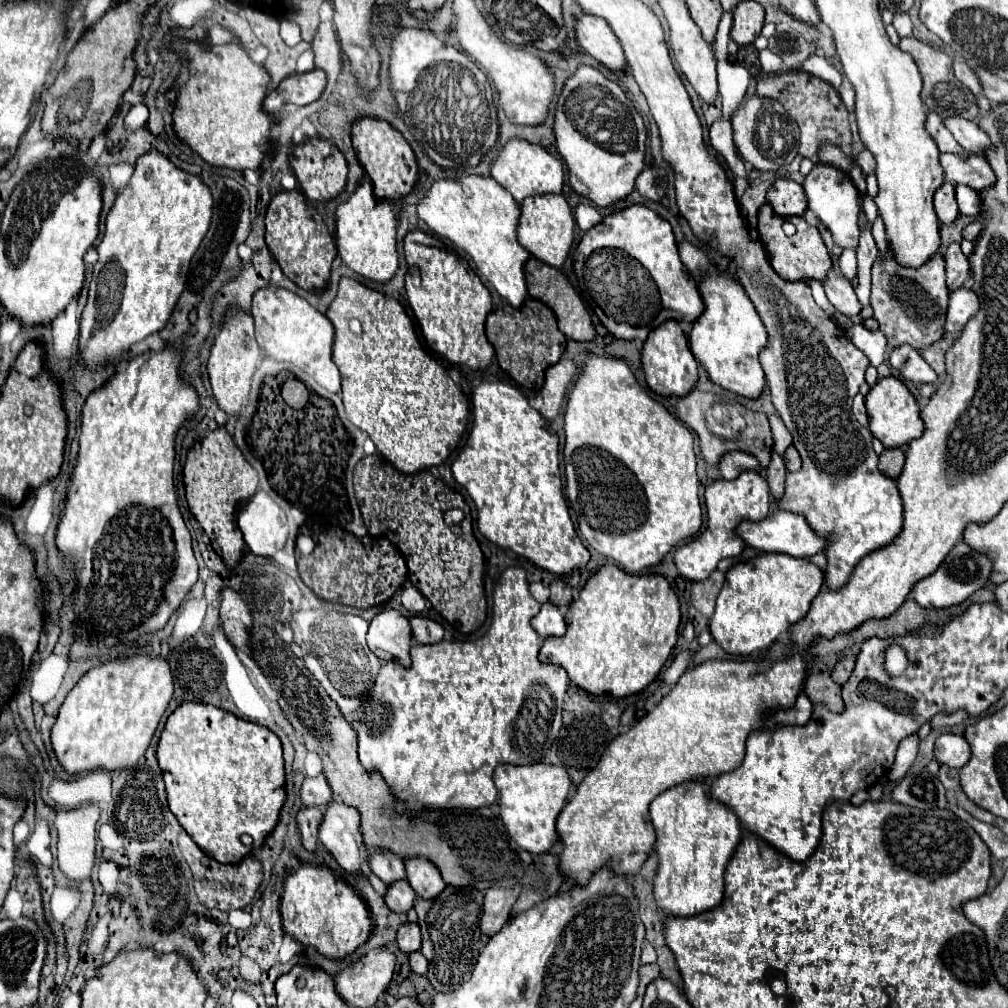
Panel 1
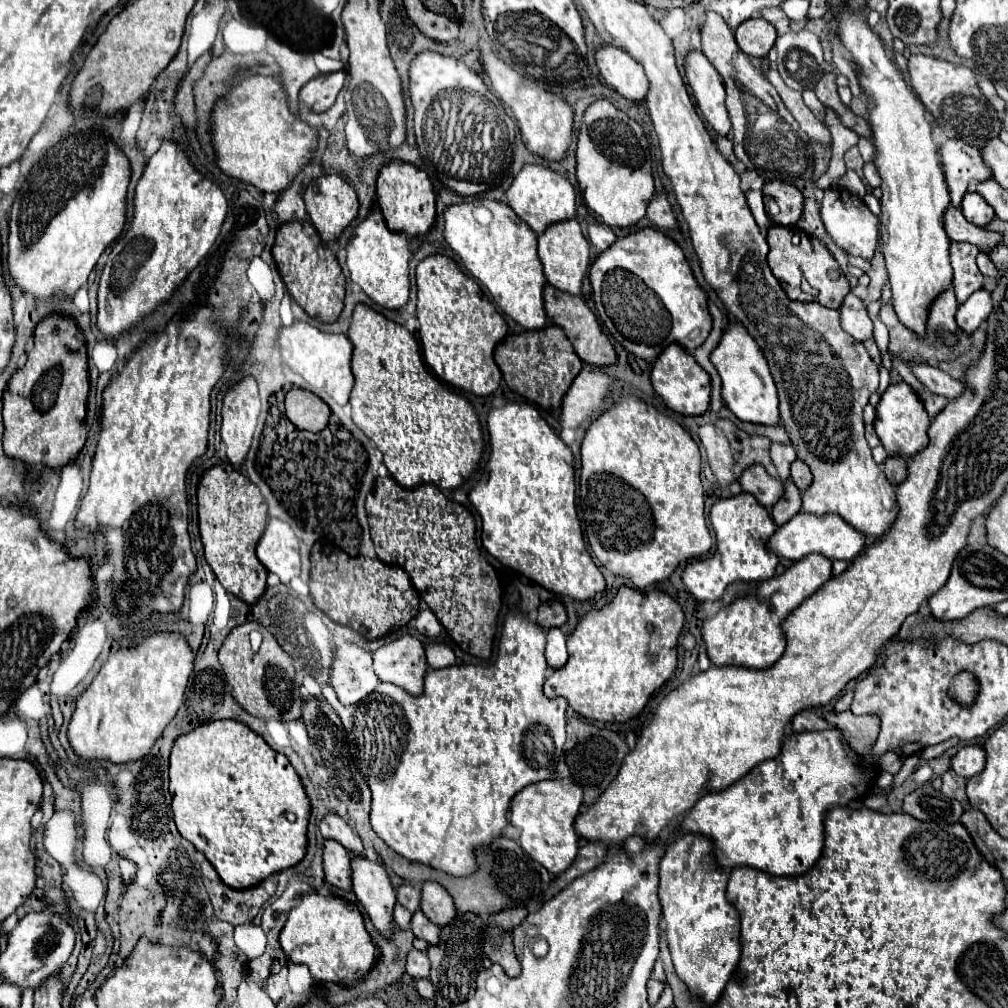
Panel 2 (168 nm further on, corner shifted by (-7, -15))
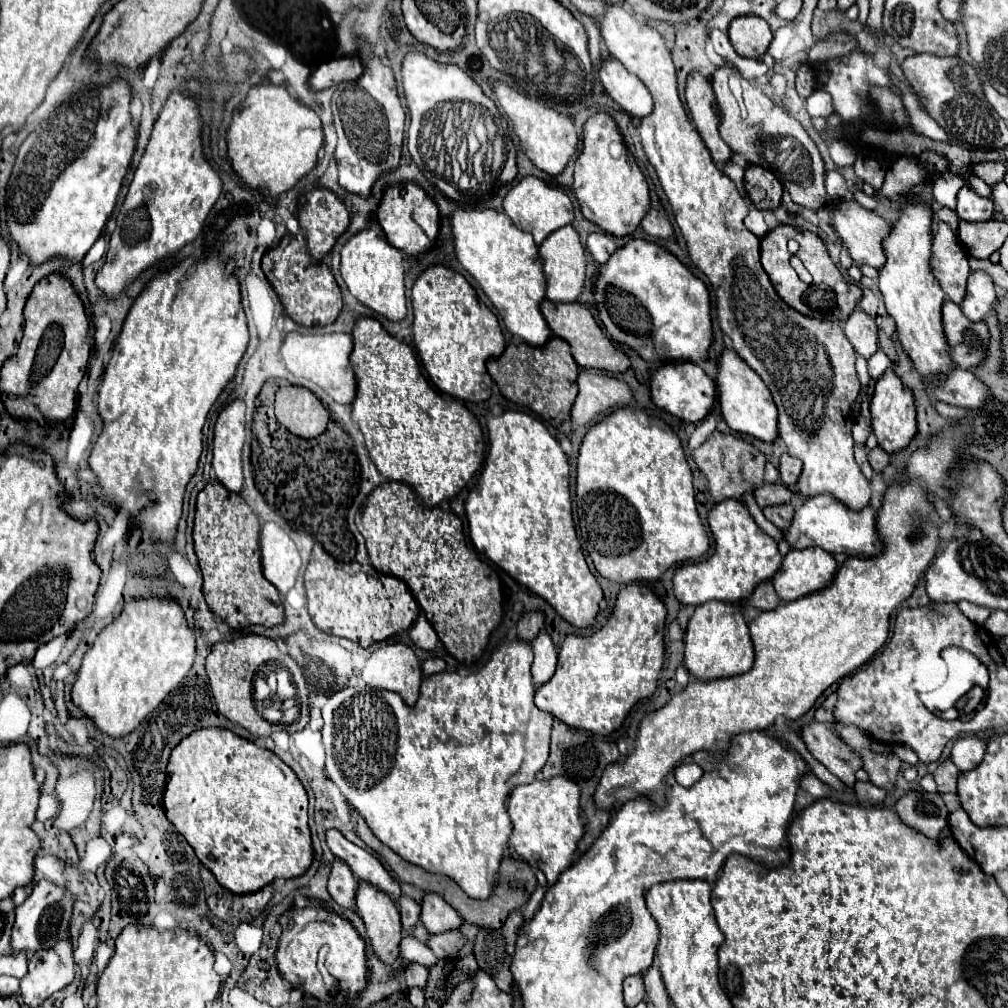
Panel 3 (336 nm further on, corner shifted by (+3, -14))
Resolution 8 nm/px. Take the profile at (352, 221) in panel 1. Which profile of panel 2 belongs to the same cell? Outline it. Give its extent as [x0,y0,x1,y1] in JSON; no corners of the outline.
[347,209,409,309]

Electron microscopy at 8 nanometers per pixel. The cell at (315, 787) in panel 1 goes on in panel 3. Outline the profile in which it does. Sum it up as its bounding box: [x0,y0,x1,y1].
[325,830,401,900]

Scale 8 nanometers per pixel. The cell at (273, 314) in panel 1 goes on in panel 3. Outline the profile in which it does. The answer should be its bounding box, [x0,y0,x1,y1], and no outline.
[281,332,355,404]

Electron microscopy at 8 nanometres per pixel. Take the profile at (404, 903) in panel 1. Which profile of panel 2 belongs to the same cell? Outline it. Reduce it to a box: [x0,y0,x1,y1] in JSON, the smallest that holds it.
[411,911,441,945]

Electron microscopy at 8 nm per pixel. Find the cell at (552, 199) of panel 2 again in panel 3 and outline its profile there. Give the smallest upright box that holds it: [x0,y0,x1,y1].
[503,176,573,244]

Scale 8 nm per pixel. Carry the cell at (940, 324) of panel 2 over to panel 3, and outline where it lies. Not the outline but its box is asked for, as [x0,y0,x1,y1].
[941,300,989,368]

